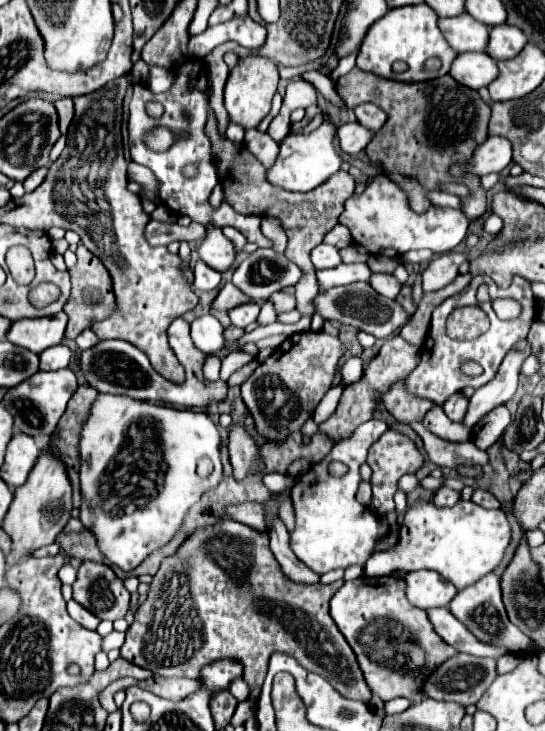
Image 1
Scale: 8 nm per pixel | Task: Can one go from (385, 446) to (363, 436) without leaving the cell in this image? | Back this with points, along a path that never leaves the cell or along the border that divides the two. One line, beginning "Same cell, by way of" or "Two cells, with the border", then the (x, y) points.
Two cells, with the border (367, 463), (367, 454), (370, 450), (370, 447), (375, 443), (375, 440), (378, 440), (389, 428)

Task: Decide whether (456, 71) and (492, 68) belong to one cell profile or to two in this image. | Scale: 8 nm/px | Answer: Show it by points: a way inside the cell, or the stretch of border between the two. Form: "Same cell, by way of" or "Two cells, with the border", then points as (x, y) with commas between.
Same cell, by way of (474, 70)

